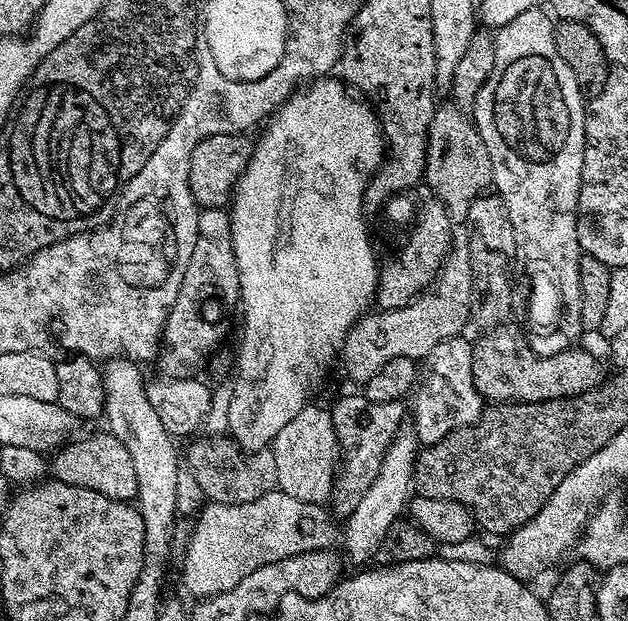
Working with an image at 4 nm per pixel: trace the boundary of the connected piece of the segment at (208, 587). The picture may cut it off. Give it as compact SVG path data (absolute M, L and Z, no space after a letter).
M274 489L267 492L263 496L259 496L257 499L250 501L250 503L216 503L216 502L206 502L204 506L200 508L199 514L196 516L197 524L193 527L193 536L189 539L189 548L185 551L185 568L181 571L181 583L185 586L185 591L189 595L194 595L194 600L200 601L202 599L209 599L213 595L218 595L223 593L227 589L235 589L235 585L239 585L239 581L243 581L243 577L247 577L255 569L259 569L263 565L268 563L274 563L275 561L283 561L287 557L295 557L299 553L304 551L324 551L326 549L332 548L334 546L333 542L338 542L339 539L339 527L337 527L333 522L335 522L334 516L330 514L324 506L317 505L312 508L313 511L313 527L311 524L305 520L305 511L307 511L306 504L300 503L295 497L291 497L287 493L283 493L280 489Z

